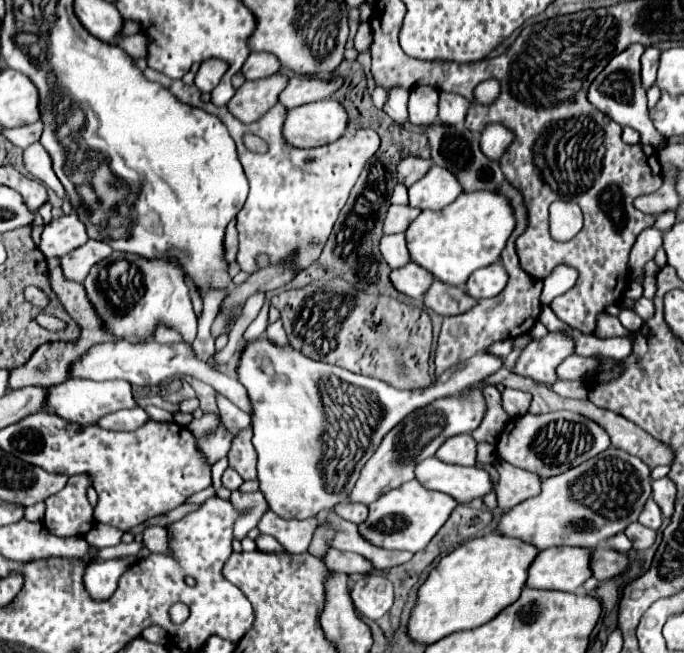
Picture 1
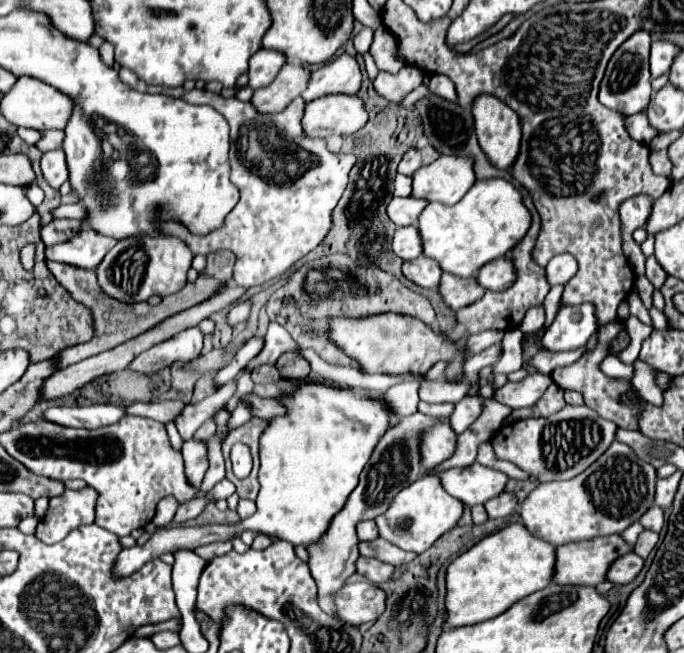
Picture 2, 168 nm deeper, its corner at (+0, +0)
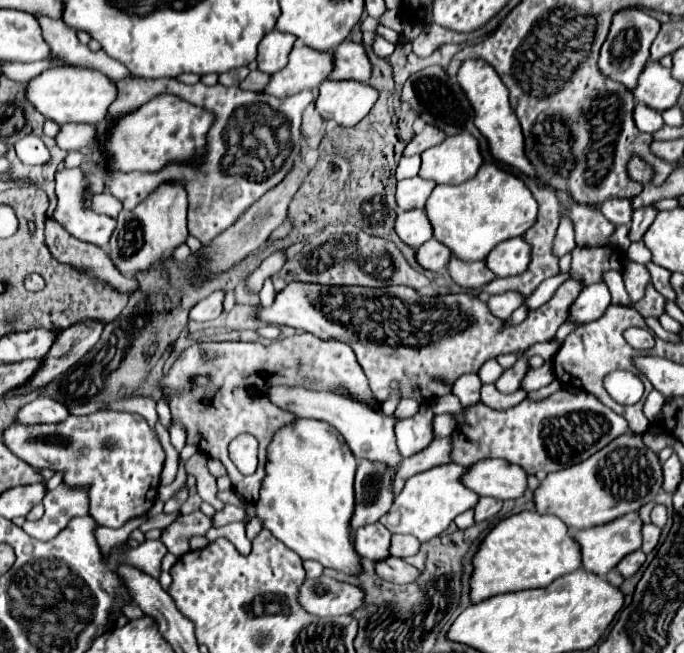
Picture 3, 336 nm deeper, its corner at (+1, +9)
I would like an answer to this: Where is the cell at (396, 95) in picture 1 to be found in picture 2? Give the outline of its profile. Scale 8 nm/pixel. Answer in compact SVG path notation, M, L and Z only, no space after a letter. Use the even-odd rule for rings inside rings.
M405 66L399 73L392 75L386 71L380 71L380 75L374 81L374 89L378 95L382 95L386 101L400 105L404 97L422 84L424 73L418 67Z

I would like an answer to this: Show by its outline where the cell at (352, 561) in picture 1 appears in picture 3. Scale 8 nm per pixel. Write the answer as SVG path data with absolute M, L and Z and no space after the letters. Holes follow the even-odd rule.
M395 556L377 562L377 572L383 580L395 582L395 584L411 584L413 580L417 580L421 576L421 570L417 570L415 566L407 564L401 558L395 558Z

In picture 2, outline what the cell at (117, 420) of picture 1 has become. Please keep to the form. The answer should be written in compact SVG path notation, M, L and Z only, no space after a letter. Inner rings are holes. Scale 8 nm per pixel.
M90 405L90 407L50 407L44 413L46 421L60 423L66 427L86 427L98 429L118 423L126 417L126 407L122 405Z

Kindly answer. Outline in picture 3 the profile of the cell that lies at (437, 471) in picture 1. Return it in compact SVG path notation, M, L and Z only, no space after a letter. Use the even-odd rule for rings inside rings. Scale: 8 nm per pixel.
M489 458L473 464L463 482L479 496L497 500L517 500L527 490L527 474L501 458Z

